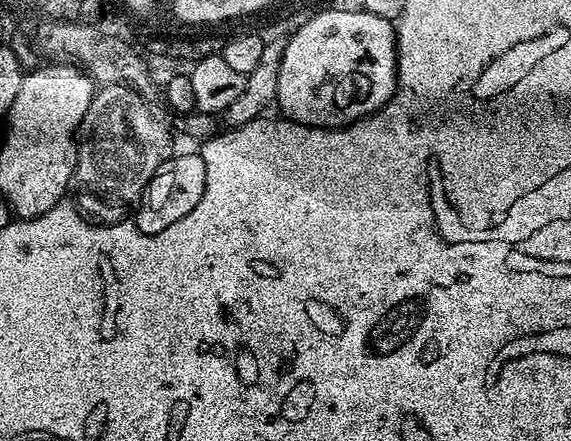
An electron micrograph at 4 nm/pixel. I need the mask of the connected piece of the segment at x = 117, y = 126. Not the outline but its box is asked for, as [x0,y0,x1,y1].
[74,84,174,202]

